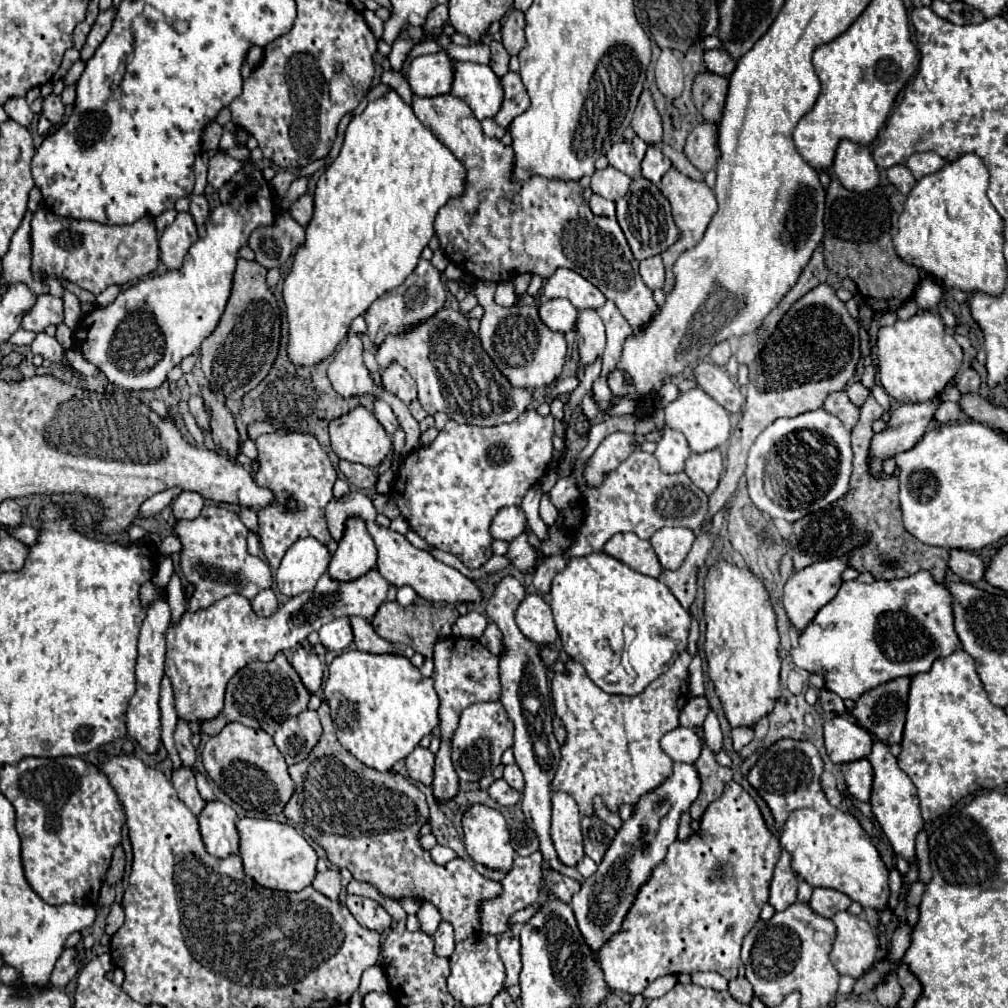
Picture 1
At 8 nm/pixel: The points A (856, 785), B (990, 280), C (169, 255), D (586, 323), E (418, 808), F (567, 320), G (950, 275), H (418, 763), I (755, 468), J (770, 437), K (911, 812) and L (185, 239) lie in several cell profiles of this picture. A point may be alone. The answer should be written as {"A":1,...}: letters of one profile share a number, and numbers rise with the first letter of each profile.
{"A":1,"B":2,"C":3,"D":4,"E":5,"F":6,"G":2,"H":7,"I":8,"J":8,"K":9,"L":3}

